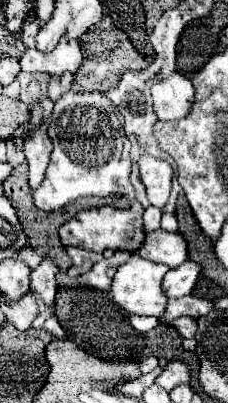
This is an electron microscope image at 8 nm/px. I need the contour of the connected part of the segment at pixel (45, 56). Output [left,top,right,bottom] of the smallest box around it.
[19,37,83,77]

